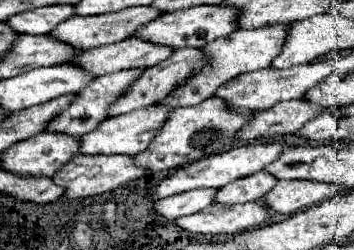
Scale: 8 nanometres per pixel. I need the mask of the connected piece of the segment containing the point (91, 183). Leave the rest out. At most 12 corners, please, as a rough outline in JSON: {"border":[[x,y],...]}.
{"border":[[80,155],[54,175],[66,197],[114,191],[144,177],[130,155]]}

